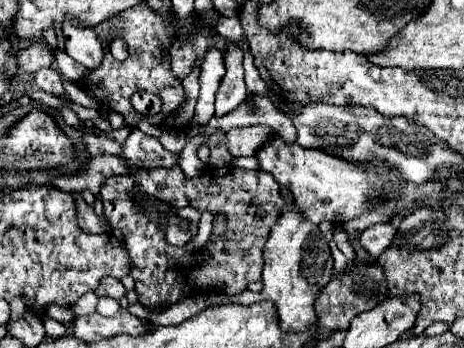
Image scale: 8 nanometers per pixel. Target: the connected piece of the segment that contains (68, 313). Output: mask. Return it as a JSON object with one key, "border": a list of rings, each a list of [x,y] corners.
{"border":[[[51,305],[51,307],[47,309],[47,315],[51,315],[53,319],[57,319],[59,323],[65,323],[65,325],[71,325],[71,321],[73,321],[73,317],[75,317],[69,307],[59,307],[59,305]]]}

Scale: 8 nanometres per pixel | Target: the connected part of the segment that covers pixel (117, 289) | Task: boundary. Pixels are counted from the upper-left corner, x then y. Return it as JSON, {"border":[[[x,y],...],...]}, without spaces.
{"border":[[[107,277],[107,279],[101,279],[101,283],[99,283],[95,293],[97,293],[97,297],[107,295],[107,297],[113,297],[113,299],[121,299],[121,297],[125,297],[125,287],[121,285],[119,279]]]}

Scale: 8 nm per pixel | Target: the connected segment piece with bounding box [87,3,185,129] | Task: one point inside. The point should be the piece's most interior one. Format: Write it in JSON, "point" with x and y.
{"point":[148,37]}

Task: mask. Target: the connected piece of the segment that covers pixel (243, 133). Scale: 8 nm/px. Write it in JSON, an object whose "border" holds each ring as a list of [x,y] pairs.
{"border":[[[251,125],[251,127],[237,127],[227,131],[227,141],[229,141],[229,153],[233,157],[241,155],[255,155],[271,135],[277,135],[277,131],[269,125]]]}

